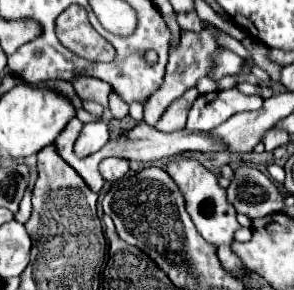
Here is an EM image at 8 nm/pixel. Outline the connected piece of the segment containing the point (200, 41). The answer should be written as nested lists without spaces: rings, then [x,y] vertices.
[[[209,29],[205,31],[181,31],[181,45],[169,53],[169,63],[167,63],[167,73],[165,73],[165,81],[163,81],[163,87],[145,103],[145,117],[143,121],[147,125],[155,125],[159,121],[159,117],[167,111],[167,107],[179,99],[187,89],[195,87],[195,83],[205,77],[211,67],[213,67],[213,53],[219,49],[213,33]]]

